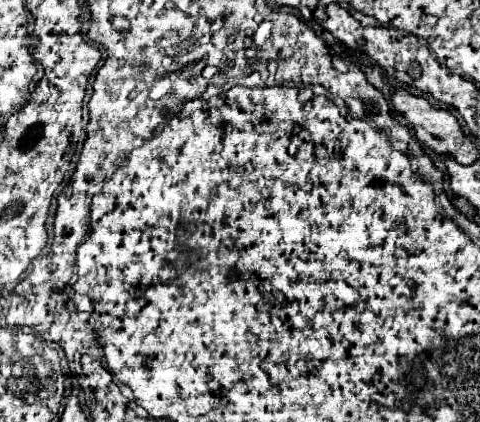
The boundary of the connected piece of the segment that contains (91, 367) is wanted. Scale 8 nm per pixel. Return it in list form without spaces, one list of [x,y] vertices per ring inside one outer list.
[[[88,354],[82,355],[81,366],[82,366],[82,372],[83,372],[84,378],[85,376],[89,376],[89,374],[93,374],[95,370],[99,370],[99,368],[103,368],[103,370],[107,370],[101,364],[97,364],[96,361],[92,360],[92,356]]]

